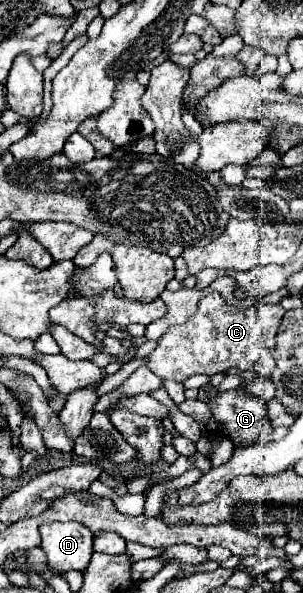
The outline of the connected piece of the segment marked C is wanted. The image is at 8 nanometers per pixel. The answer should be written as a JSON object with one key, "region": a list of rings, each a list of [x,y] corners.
{"region":[[[208,293],[196,313],[182,325],[172,325],[160,339],[158,347],[146,355],[146,367],[160,379],[184,383],[192,375],[216,375],[230,369],[252,371],[270,379],[274,371],[274,337],[278,333],[284,309],[280,303],[258,303],[246,309],[226,303],[220,293]]]}

